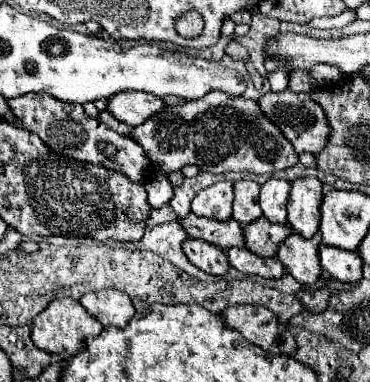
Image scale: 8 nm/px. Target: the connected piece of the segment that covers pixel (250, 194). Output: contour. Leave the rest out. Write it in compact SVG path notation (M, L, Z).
M240 179L234 183L234 219L242 225L256 221L262 217L260 205L258 205L258 191L260 185L254 181Z

